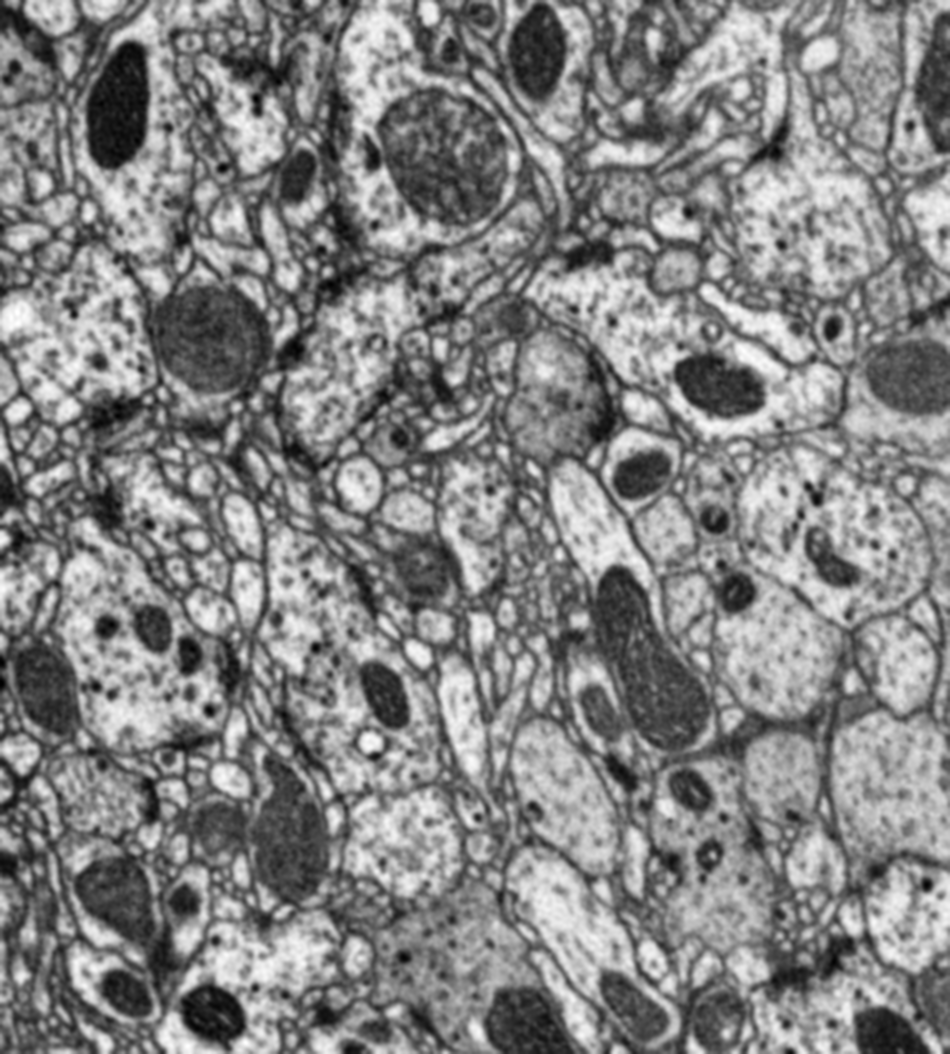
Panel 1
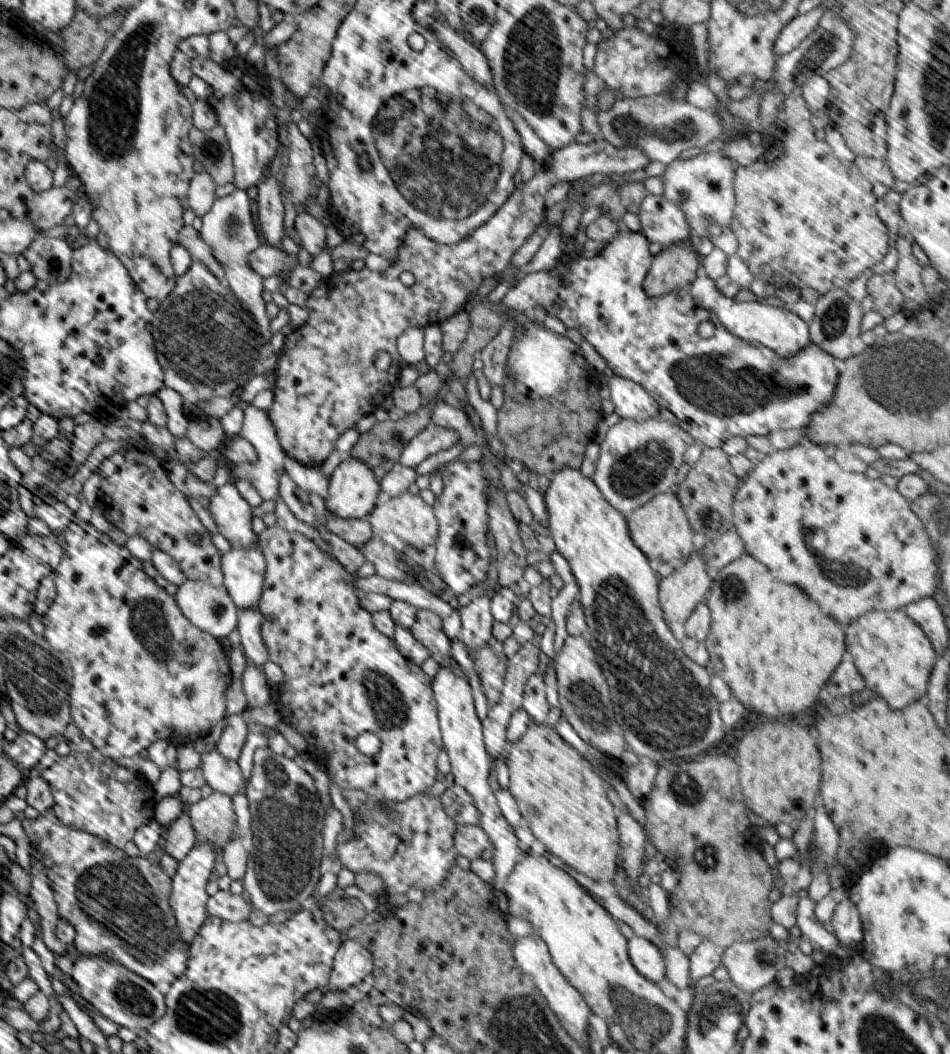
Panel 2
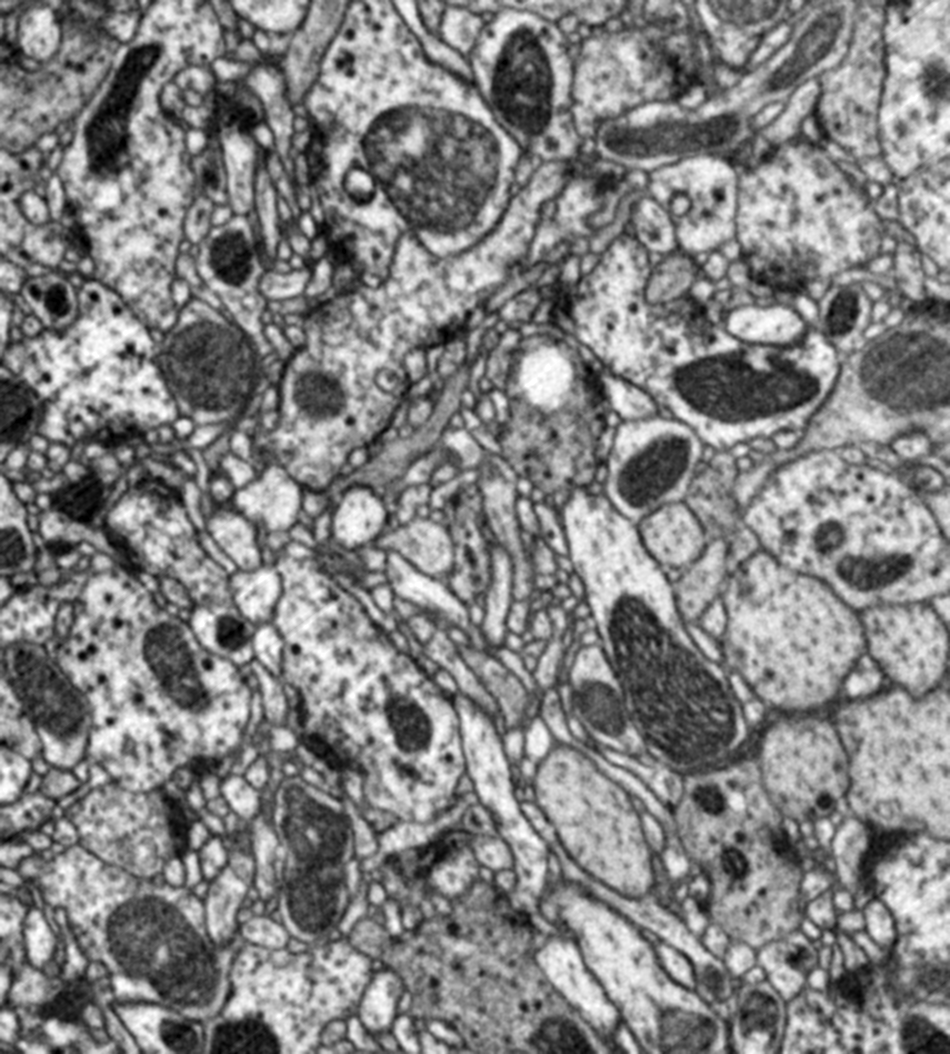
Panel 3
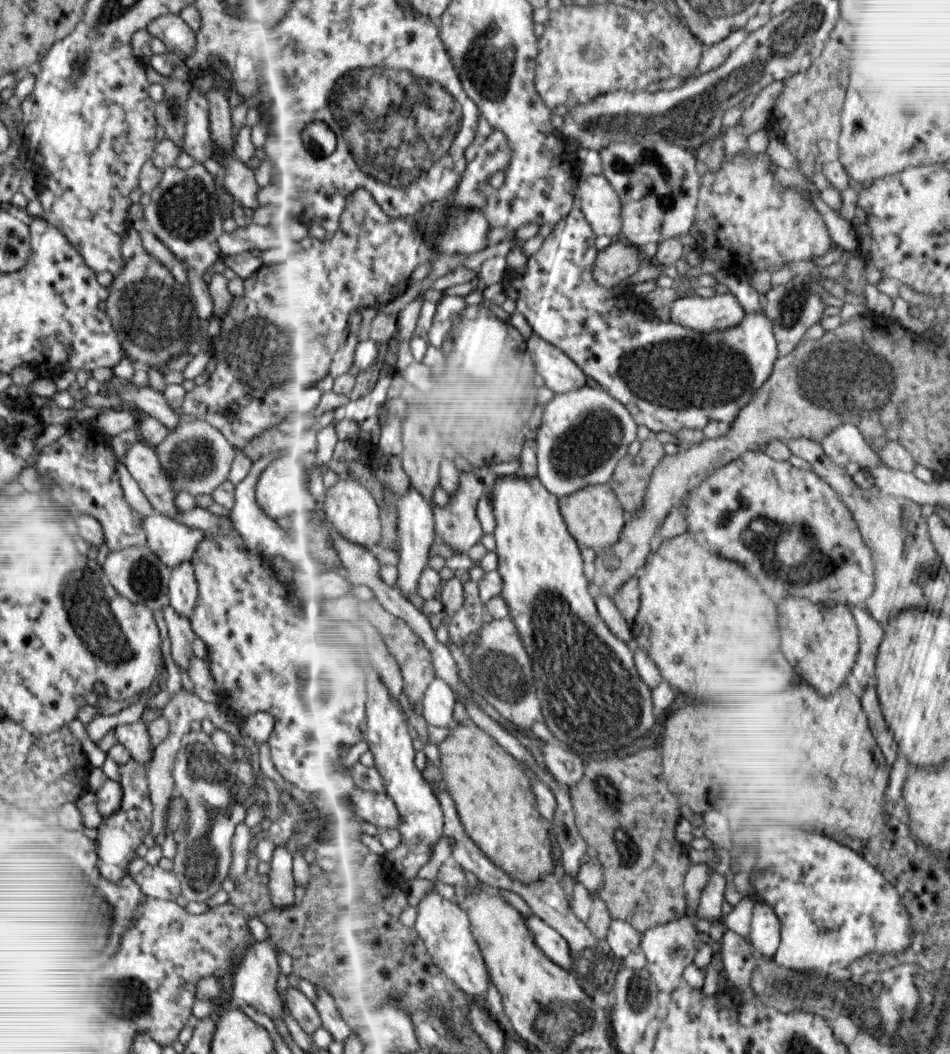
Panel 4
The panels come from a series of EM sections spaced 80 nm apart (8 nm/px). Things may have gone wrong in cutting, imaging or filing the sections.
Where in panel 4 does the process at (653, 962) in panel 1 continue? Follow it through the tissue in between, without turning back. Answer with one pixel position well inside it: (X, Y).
(551, 942)

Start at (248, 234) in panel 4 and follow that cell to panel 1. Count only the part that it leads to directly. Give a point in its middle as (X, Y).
(227, 259)

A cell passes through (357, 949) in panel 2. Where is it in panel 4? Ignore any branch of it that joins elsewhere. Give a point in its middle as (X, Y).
(254, 984)

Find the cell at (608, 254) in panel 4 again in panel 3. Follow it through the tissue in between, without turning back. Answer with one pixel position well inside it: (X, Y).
(674, 277)

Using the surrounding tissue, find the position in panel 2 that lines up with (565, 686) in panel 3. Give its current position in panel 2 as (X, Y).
(542, 673)

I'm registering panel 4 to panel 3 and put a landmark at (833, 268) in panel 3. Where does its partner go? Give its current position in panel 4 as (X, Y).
(784, 267)

